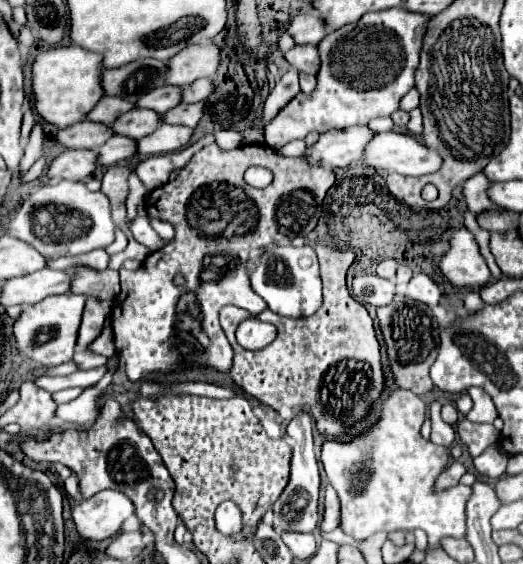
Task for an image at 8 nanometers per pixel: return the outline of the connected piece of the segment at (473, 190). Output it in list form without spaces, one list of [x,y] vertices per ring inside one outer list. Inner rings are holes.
[[[483,172],[471,176],[467,182],[463,182],[463,196],[465,196],[465,202],[467,202],[469,210],[473,212],[473,216],[477,216],[485,208],[495,208],[495,204],[491,204],[491,200],[487,200],[487,194],[485,194],[487,184],[489,184],[489,180],[483,176]]]

